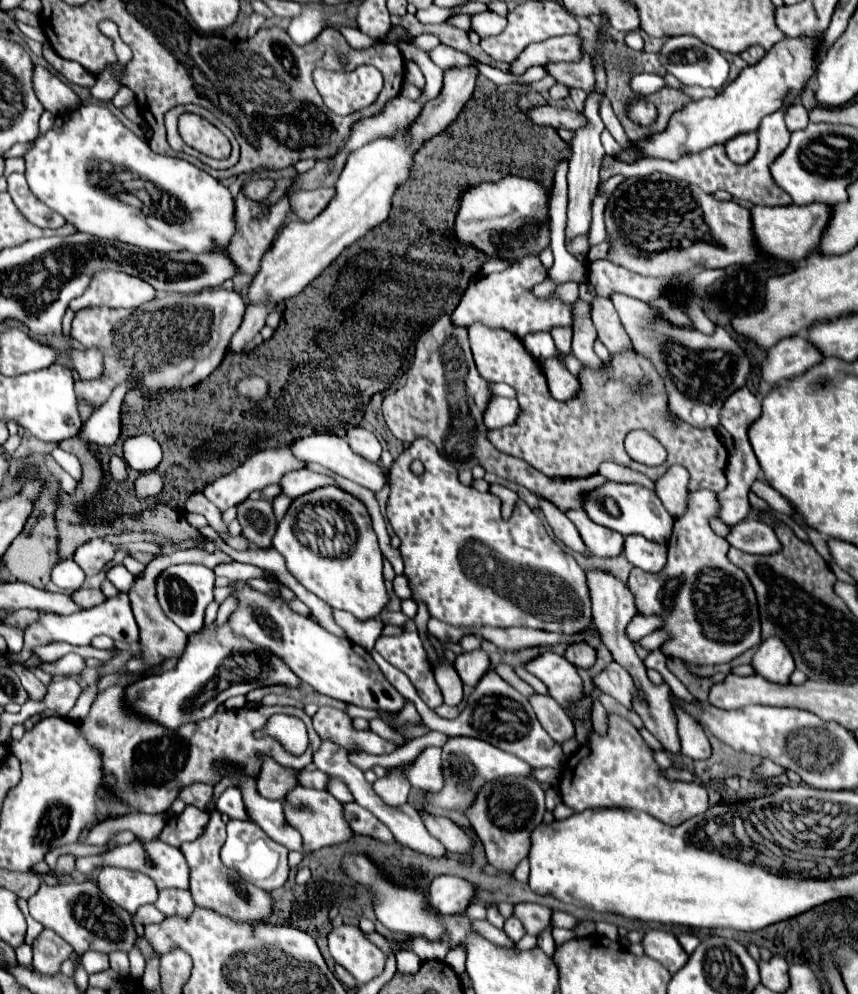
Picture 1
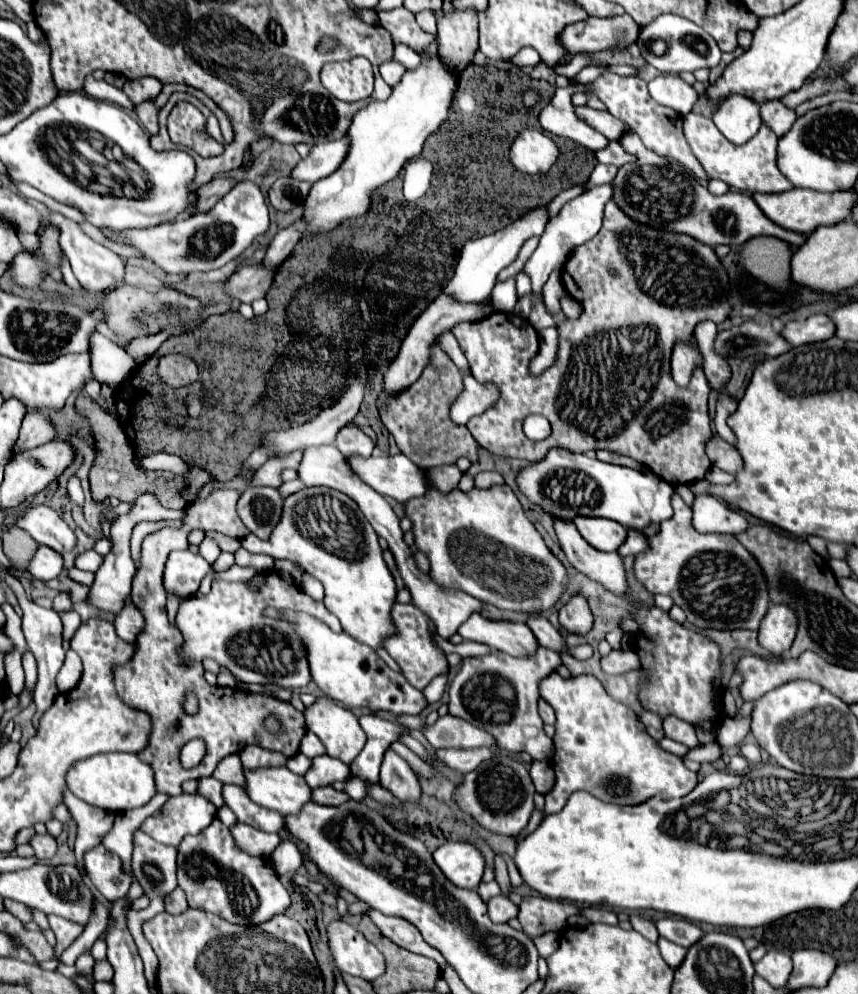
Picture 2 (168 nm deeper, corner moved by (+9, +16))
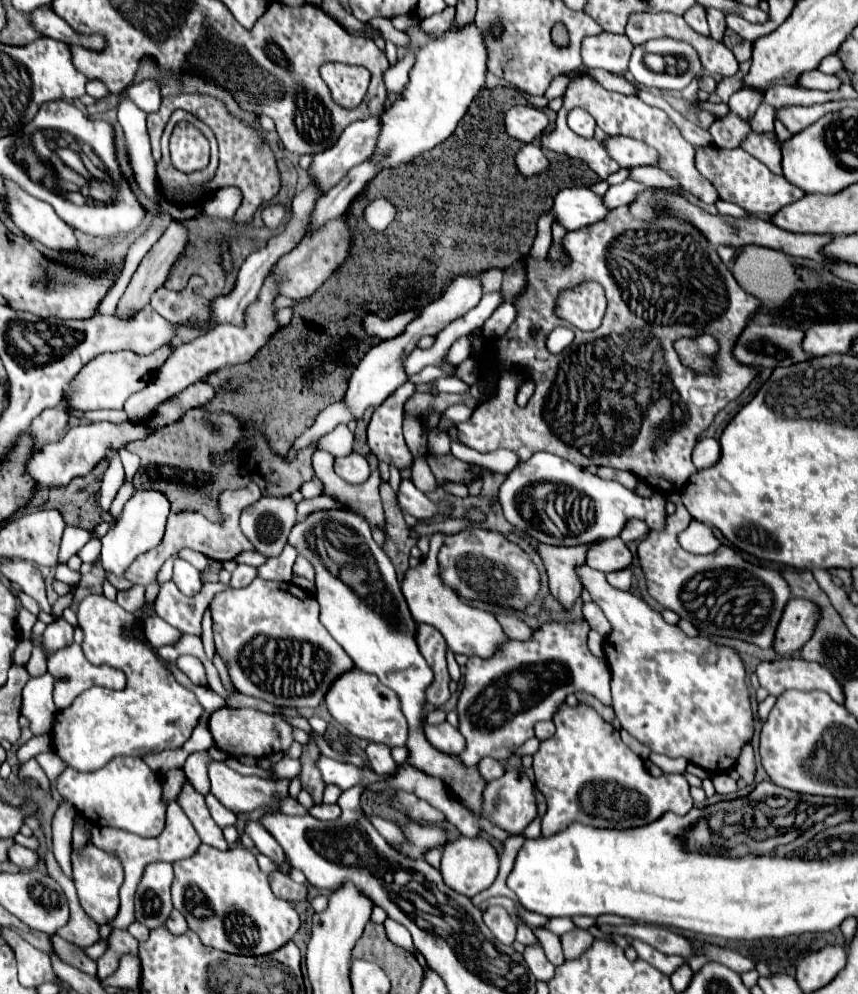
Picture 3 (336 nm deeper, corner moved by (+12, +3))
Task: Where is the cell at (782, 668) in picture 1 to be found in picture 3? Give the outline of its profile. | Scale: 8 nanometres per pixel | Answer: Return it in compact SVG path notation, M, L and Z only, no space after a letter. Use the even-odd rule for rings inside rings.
M789 599L775 631L773 651L779 657L791 657L811 637L817 619L819 619L819 609L815 609L811 601Z

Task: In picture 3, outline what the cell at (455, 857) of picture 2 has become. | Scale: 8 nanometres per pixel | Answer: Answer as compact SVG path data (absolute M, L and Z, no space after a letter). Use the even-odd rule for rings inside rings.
M459 837L453 843L447 843L443 847L443 859L441 859L441 875L447 887L451 887L453 891L465 895L465 897L475 897L477 893L485 891L497 877L497 869L499 869L499 857L495 853L495 849L481 837L475 839L467 839L467 837Z

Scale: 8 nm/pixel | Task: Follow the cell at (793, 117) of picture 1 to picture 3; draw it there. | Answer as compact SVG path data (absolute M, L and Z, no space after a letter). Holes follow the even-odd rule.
M775 131L751 133L741 147L759 161L763 161L775 175L781 173L781 143Z

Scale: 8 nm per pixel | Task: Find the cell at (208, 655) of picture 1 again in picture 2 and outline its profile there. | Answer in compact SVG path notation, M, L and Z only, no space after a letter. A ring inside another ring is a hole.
M266 572L264 584L252 588L248 582L224 582L212 584L210 594L196 592L176 614L176 626L184 636L184 648L180 650L184 660L214 658L218 664L232 664L232 674L246 684L274 684L280 688L304 688L312 680L306 646L300 634L286 620L272 620L264 616L266 608L306 612L322 620L332 632L342 632L340 620L326 610L322 602L312 600L300 586L288 584L278 572Z

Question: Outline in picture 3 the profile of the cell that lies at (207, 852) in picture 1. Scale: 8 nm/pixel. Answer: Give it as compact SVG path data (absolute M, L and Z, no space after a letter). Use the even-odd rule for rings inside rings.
M201 845L195 855L175 861L173 867L173 907L183 913L203 945L225 953L267 955L293 939L299 929L299 915L293 905L271 891L255 855L243 847L219 851L211 845Z

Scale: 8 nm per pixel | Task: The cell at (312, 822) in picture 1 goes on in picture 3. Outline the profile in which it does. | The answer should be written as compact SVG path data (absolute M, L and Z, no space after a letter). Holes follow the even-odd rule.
M219 761L209 765L209 781L211 781L209 791L235 815L251 813L255 809L267 809L269 813L279 811L281 801L289 795L287 793L289 781L285 781L285 779L265 779L265 777L257 777L257 775L239 775L237 771L229 769L227 765L223 765Z

